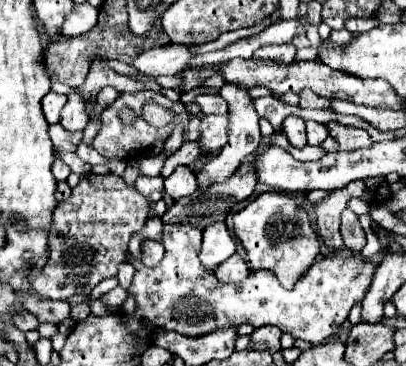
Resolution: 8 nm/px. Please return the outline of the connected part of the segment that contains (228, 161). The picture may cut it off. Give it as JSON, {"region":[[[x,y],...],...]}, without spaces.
{"region":[[[225,84],[219,94],[223,96],[223,100],[227,102],[229,106],[229,140],[227,144],[223,146],[221,150],[221,156],[219,152],[205,164],[205,168],[197,174],[197,180],[203,182],[203,180],[209,180],[213,184],[217,182],[223,182],[225,178],[229,178],[229,174],[233,174],[233,170],[237,170],[237,166],[241,166],[243,160],[251,158],[257,150],[259,150],[259,144],[261,144],[261,132],[259,132],[259,114],[255,112],[255,104],[253,104],[253,98],[247,94],[247,88],[241,88],[237,84]]]}

